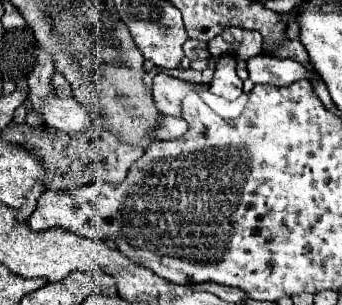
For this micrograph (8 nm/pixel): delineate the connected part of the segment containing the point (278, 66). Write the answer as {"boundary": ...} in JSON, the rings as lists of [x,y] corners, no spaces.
{"boundary":[[[252,56],[248,60],[250,80],[254,84],[272,84],[272,86],[290,86],[296,80],[308,78],[308,70],[292,60],[278,56]]]}

